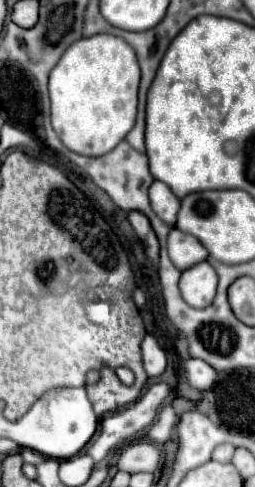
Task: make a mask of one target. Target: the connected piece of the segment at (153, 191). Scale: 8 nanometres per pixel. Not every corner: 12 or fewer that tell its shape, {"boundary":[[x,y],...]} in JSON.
{"boundary":[[154,181],[150,203],[168,225],[176,223],[180,199]]}

